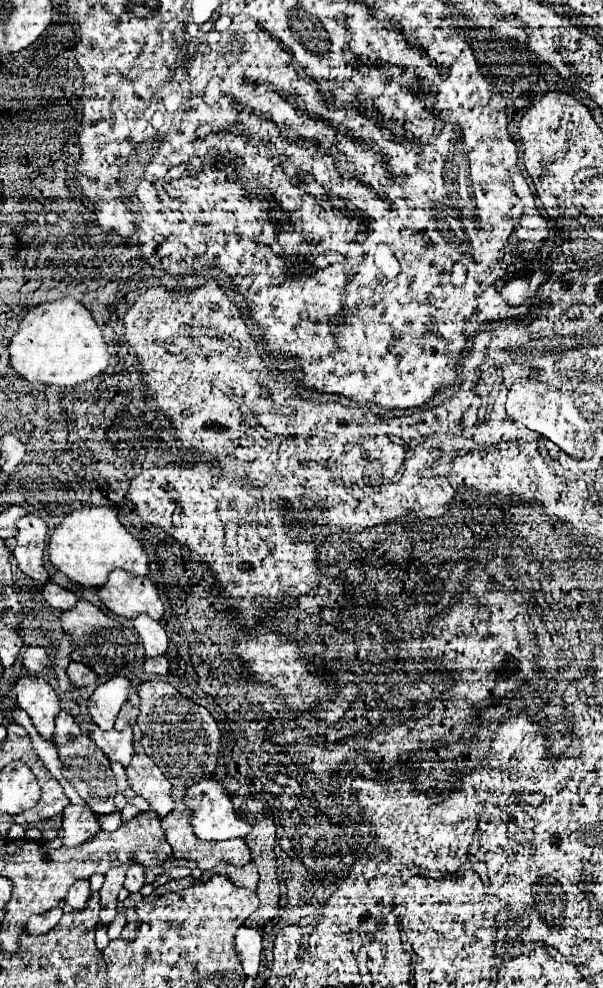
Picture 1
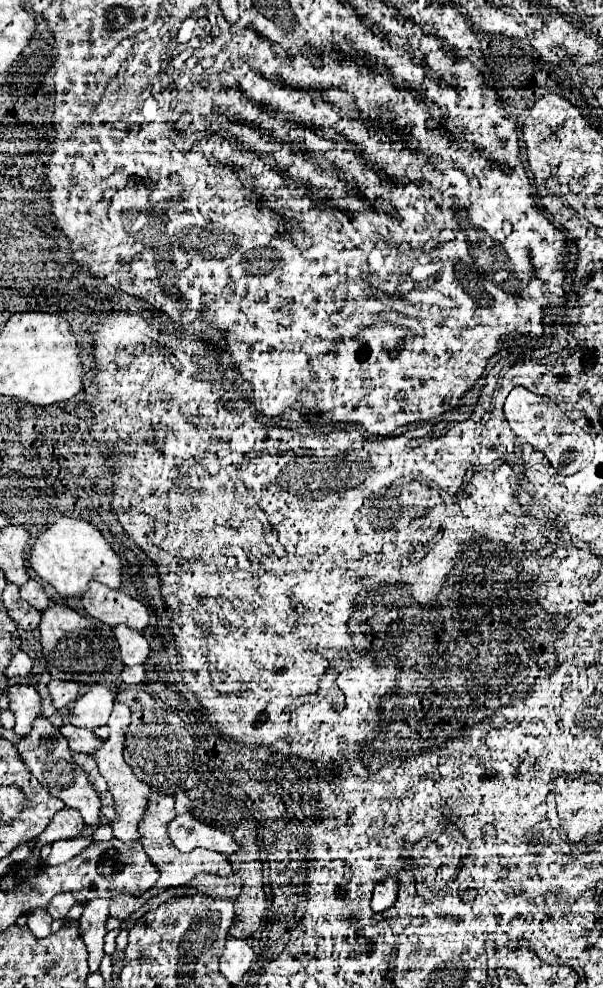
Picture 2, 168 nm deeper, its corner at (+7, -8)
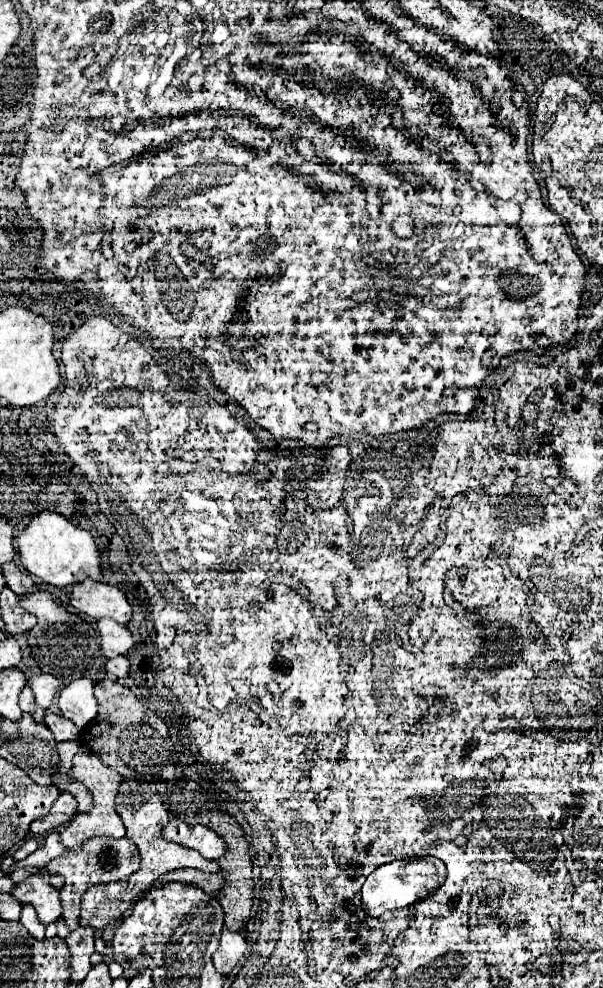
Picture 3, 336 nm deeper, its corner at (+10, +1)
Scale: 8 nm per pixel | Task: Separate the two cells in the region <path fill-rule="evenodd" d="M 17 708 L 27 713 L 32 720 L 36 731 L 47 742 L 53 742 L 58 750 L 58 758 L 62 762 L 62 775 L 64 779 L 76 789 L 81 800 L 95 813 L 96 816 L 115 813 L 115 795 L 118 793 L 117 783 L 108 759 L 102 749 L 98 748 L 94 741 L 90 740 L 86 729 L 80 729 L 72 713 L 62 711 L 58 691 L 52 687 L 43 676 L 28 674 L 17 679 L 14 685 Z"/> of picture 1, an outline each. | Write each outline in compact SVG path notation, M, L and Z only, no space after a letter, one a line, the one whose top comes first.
M28 674L14 685L17 708L27 713L36 731L47 742L55 742L54 721L60 713L58 691L43 676Z
M61 710L54 721L55 742L53 745L56 746L58 758L62 762L62 775L76 789L81 800L96 816L115 813L115 795L117 795L118 789L110 766L111 759L108 759L102 749L90 740L86 729L83 728L82 731L70 716L73 716L72 713Z

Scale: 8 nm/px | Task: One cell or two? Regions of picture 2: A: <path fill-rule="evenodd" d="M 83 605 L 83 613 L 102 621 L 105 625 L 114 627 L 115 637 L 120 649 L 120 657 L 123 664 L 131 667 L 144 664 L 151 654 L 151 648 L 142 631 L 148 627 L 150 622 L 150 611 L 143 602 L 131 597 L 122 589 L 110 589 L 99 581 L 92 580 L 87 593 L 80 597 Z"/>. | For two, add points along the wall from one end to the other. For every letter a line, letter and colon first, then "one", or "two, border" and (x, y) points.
A: two, border (114, 627), (119, 623), (123, 623), (141, 632)

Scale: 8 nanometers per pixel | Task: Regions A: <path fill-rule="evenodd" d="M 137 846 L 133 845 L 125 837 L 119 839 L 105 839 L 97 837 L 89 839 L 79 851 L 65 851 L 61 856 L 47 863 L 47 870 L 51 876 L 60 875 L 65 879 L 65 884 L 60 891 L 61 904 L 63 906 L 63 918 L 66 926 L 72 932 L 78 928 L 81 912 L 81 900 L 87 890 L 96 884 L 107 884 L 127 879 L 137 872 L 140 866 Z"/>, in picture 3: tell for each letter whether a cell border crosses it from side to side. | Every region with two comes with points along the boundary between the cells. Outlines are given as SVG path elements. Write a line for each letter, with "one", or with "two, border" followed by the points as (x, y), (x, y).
A: one

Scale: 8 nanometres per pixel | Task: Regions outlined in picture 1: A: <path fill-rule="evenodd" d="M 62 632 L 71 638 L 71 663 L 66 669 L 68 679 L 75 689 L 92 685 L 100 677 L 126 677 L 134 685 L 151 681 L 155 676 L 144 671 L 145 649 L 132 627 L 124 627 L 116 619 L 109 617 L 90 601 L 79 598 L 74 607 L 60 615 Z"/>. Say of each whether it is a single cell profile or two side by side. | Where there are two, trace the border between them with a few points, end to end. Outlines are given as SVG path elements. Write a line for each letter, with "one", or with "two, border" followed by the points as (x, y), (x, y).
A: two, border (72, 662), (82, 662), (98, 675)

